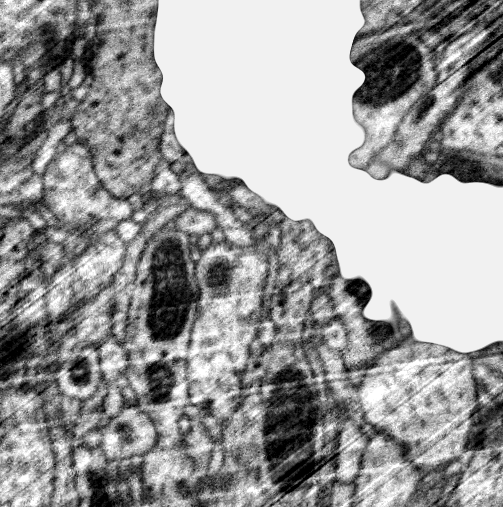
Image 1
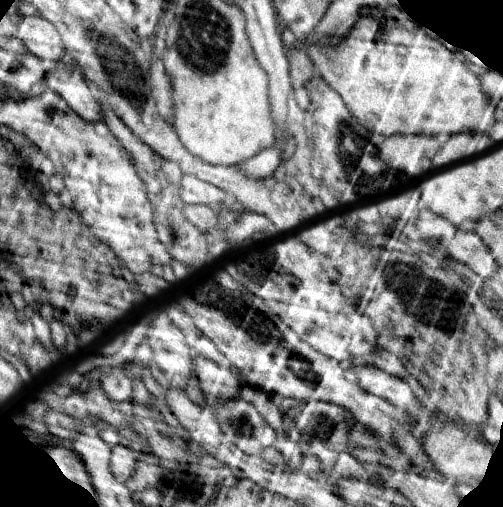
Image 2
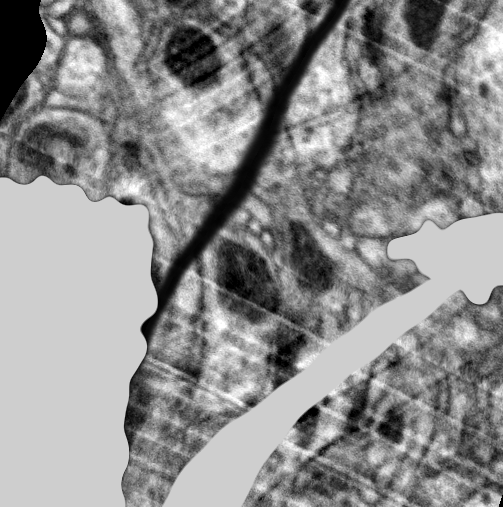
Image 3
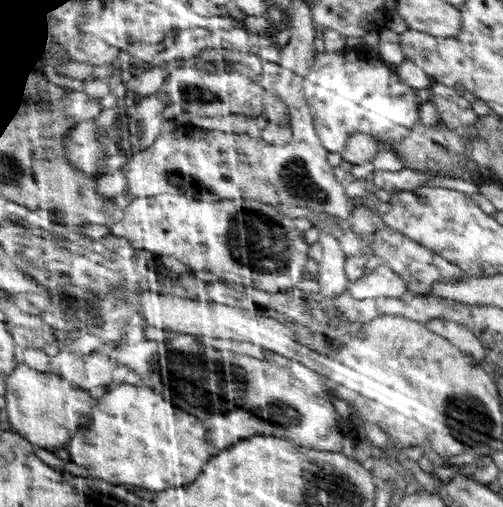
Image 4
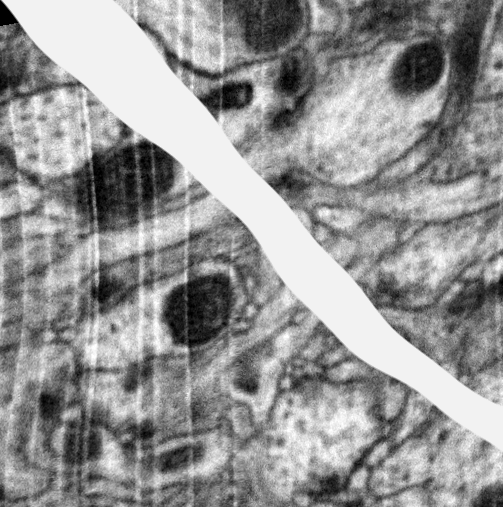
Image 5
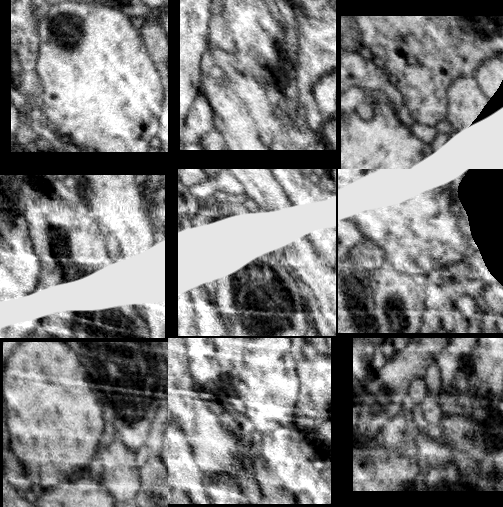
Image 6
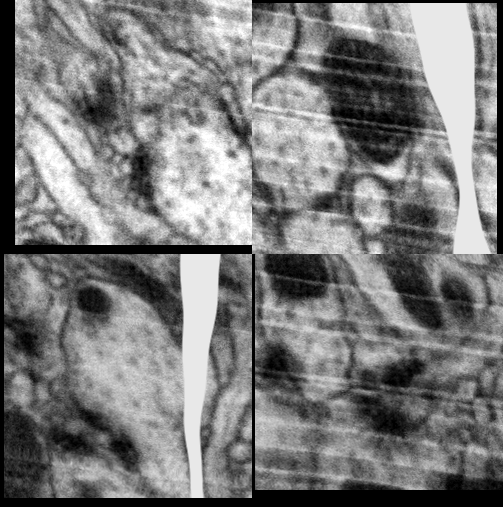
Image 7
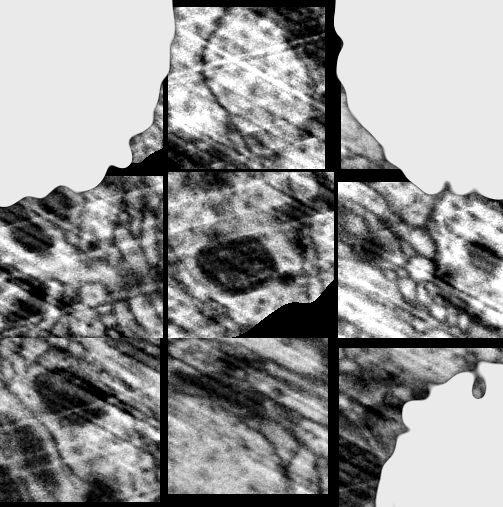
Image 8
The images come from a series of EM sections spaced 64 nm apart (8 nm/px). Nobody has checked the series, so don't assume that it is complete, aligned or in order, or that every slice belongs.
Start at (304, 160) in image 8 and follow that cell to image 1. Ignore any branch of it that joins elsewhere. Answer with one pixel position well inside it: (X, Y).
(385, 481)

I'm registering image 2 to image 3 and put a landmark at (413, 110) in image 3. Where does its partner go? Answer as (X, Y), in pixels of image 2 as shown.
(43, 251)

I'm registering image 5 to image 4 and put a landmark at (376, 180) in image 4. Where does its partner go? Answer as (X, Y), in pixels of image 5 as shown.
(325, 356)

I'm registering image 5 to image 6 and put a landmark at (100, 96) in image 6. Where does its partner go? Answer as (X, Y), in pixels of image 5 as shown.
(351, 116)

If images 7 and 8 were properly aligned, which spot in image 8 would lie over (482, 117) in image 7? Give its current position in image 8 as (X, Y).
(55, 497)

